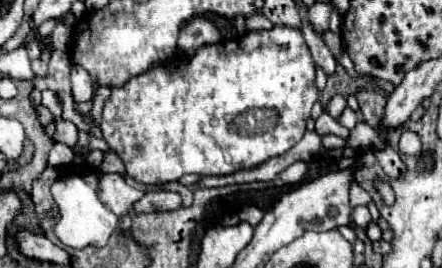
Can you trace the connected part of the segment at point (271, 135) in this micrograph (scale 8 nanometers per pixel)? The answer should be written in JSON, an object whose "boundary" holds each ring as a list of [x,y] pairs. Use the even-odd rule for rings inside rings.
{"boundary":[[[276,25],[272,31],[250,31],[244,37],[240,37],[238,41],[204,45],[204,47],[200,47],[196,51],[196,55],[190,61],[182,59],[178,55],[178,57],[174,57],[174,61],[170,61],[170,65],[156,65],[154,69],[150,69],[150,73],[142,73],[138,77],[132,77],[126,85],[112,89],[110,99],[104,103],[100,127],[102,127],[104,139],[108,141],[108,145],[112,149],[116,149],[116,153],[124,161],[126,175],[128,177],[132,175],[132,179],[138,181],[138,183],[160,185],[160,183],[178,181],[182,175],[188,175],[188,173],[198,173],[198,175],[230,175],[230,173],[240,171],[240,169],[258,167],[264,161],[268,161],[270,157],[286,153],[286,149],[290,149],[292,145],[296,145],[302,139],[302,133],[306,131],[306,119],[310,117],[310,109],[318,101],[318,87],[316,87],[314,79],[316,79],[314,59],[310,55],[308,45],[304,43],[302,33],[298,29]]]}

